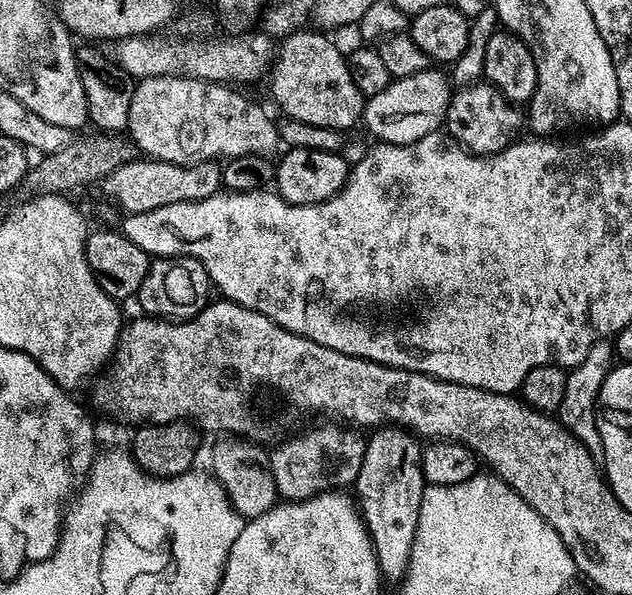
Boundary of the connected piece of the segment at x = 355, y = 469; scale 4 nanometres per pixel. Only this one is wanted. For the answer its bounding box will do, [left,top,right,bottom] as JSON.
[270,422,367,501]

